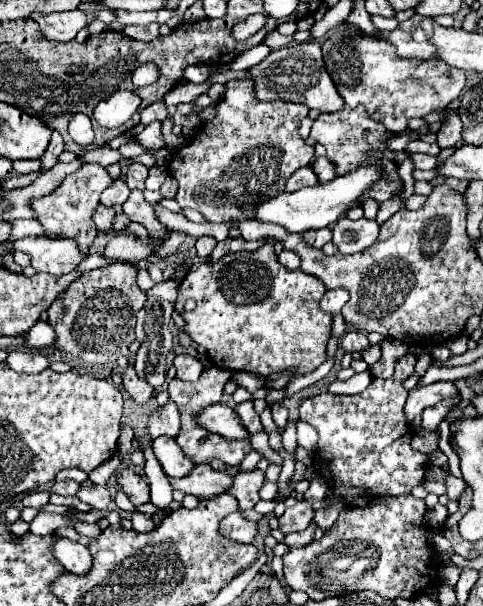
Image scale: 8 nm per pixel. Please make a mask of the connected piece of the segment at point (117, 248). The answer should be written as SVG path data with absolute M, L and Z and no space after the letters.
M114 233L104 249L104 257L112 261L124 261L124 263L138 263L150 255L156 253L156 249L162 243L142 243L142 237L138 237L136 245L136 235L130 233Z

